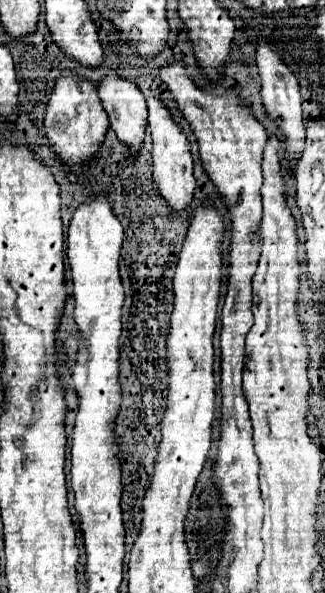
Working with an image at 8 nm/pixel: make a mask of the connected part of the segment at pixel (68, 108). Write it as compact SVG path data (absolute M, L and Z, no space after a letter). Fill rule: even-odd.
M69 69L61 71L55 79L55 87L45 111L45 131L53 151L71 167L79 167L91 159L105 139L109 127L109 115L97 95L97 85L89 79L77 79Z

